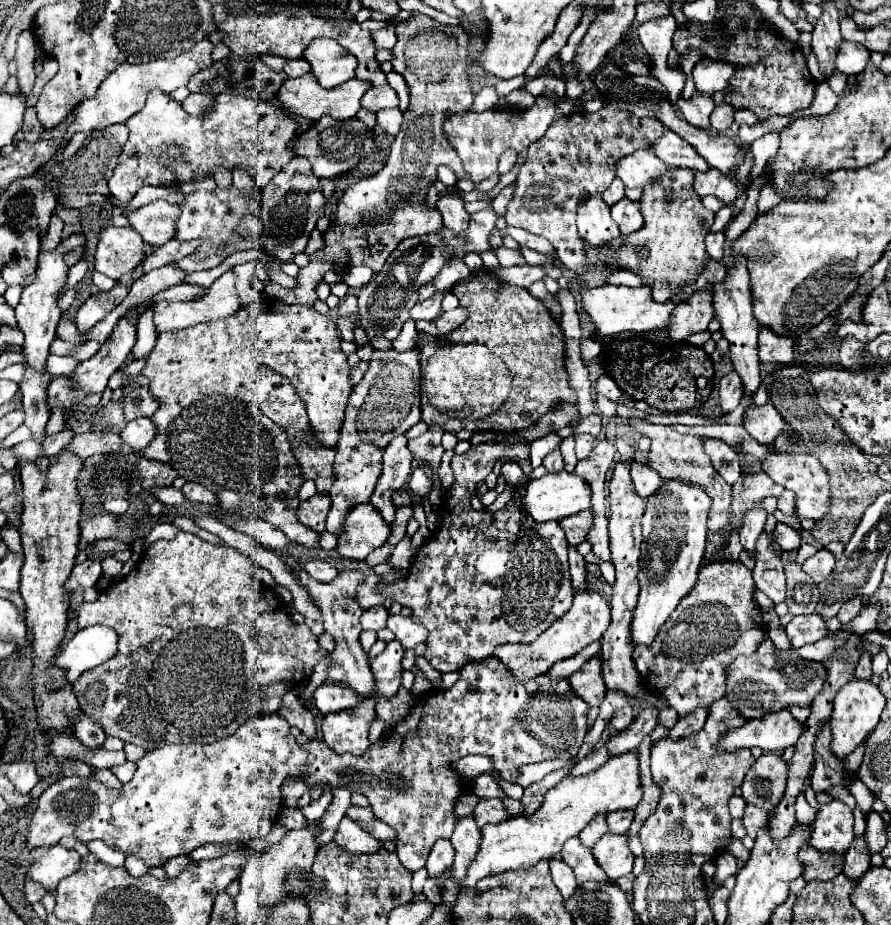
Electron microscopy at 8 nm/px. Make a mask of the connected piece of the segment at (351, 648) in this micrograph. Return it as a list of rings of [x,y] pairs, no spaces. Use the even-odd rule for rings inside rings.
[[[284,557],[286,565],[292,567],[292,569],[298,569],[300,573],[300,581],[302,585],[310,591],[314,603],[320,607],[320,613],[322,613],[322,619],[324,619],[324,629],[326,633],[330,633],[336,641],[336,649],[332,653],[332,665],[328,669],[328,679],[336,681],[336,683],[346,683],[348,687],[352,687],[360,697],[372,697],[374,695],[374,675],[372,675],[372,669],[368,665],[368,657],[366,653],[362,651],[362,645],[358,641],[360,633],[362,633],[362,627],[360,627],[360,615],[364,613],[362,607],[358,605],[356,601],[356,589],[358,585],[362,585],[362,579],[364,579],[364,571],[360,569],[342,569],[339,571],[338,577],[332,581],[332,583],[318,583],[314,579],[310,579],[302,569],[300,569],[300,563],[292,557]]]

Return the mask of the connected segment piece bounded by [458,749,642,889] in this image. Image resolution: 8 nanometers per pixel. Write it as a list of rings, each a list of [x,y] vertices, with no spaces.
[[[636,749],[618,757],[610,757],[600,769],[588,775],[566,777],[544,795],[544,801],[536,813],[510,817],[498,825],[482,827],[482,845],[478,845],[478,857],[474,857],[474,861],[470,863],[466,877],[458,881],[458,889],[470,889],[484,877],[528,869],[540,859],[552,859],[556,853],[562,851],[562,845],[570,837],[576,837],[590,823],[594,815],[608,815],[618,809],[634,809],[640,799],[642,785]]]

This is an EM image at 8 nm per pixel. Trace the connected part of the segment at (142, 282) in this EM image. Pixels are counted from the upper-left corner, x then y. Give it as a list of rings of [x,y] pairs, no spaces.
[[[168,263],[168,265],[162,265],[158,269],[152,269],[150,273],[144,273],[132,287],[130,287],[130,293],[126,297],[126,305],[124,307],[130,307],[130,305],[140,305],[142,301],[154,297],[156,293],[160,291],[166,291],[174,285],[180,285],[184,283],[186,279],[186,271],[180,269],[176,263]]]

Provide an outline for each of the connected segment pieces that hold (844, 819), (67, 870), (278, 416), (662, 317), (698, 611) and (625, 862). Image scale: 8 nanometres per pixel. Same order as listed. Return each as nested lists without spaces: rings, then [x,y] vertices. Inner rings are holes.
[[[834,799],[820,807],[816,821],[814,821],[814,831],[812,831],[810,843],[818,851],[842,853],[854,841],[852,825],[854,825],[852,811]]]
[[[52,845],[44,851],[44,857],[30,867],[28,879],[38,881],[46,891],[54,893],[60,879],[76,873],[78,867],[80,867],[80,855],[74,849]]]
[[[264,371],[258,381],[258,387],[256,387],[256,405],[274,423],[278,423],[280,427],[286,429],[286,435],[290,437],[290,443],[294,447],[294,459],[298,461],[298,465],[302,465],[302,477],[312,479],[316,483],[316,489],[320,495],[328,495],[330,481],[334,481],[332,463],[334,463],[336,447],[326,449],[326,445],[318,445],[318,441],[314,441],[314,435],[310,433],[306,405],[302,405],[302,399],[298,397],[298,393],[294,393],[294,387],[290,385],[290,381],[286,381],[286,377],[278,377],[278,373],[274,373],[274,371]]]
[[[602,285],[602,287],[588,287],[580,289],[582,307],[592,319],[594,333],[598,337],[612,337],[622,331],[650,331],[656,327],[668,327],[670,315],[674,311],[672,301],[658,303],[650,299],[650,287],[624,287],[624,285]]]
[[[740,561],[704,563],[698,569],[694,589],[674,609],[670,621],[662,625],[652,645],[634,647],[634,665],[644,683],[656,687],[656,693],[676,709],[678,717],[698,707],[710,707],[722,699],[726,667],[736,655],[750,655],[766,637],[760,609],[752,599],[754,581],[750,569]]]
[[[606,833],[592,849],[598,865],[606,871],[610,879],[618,879],[622,875],[632,873],[634,865],[634,855],[628,847],[628,837],[626,835],[614,835]]]

